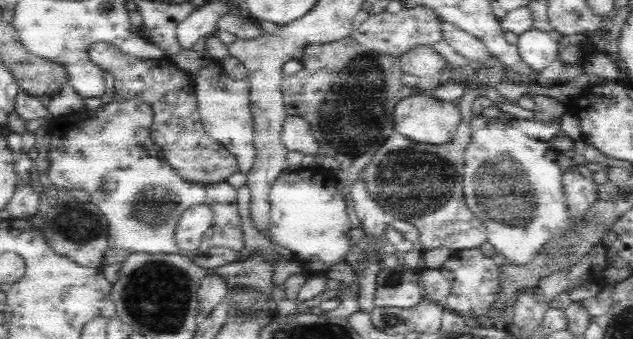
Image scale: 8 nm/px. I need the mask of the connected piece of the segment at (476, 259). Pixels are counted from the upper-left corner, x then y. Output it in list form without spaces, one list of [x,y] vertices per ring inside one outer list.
[[[470,249],[470,251],[462,251],[458,259],[446,261],[440,269],[444,273],[444,277],[450,281],[450,295],[446,297],[446,309],[458,315],[464,315],[466,319],[472,319],[474,315],[482,319],[482,315],[486,317],[488,311],[492,309],[492,305],[496,305],[496,297],[500,295],[500,265],[492,259],[486,257],[480,249]]]

